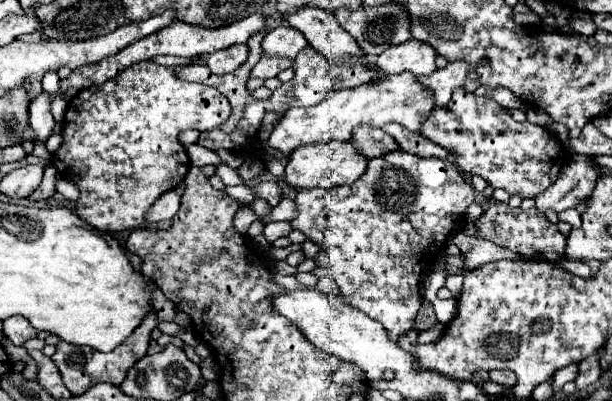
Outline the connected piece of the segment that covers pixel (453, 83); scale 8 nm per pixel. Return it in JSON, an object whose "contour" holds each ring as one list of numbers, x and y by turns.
{"contour":[[453,61,445,69,437,69,433,75,419,77,419,83,431,91,435,107,445,107,453,95,455,89,475,91,479,85,475,81,467,81,467,65,463,61]]}

